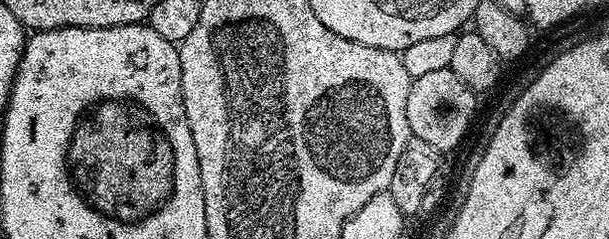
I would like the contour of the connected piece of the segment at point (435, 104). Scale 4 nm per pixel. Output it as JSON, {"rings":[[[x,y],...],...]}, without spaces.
{"rings":[[[451,68],[433,70],[431,74],[422,74],[422,78],[412,81],[410,94],[406,98],[406,118],[409,133],[422,142],[430,142],[436,151],[447,154],[464,140],[468,127],[472,124],[472,115],[476,112],[477,93],[458,78]]]}

